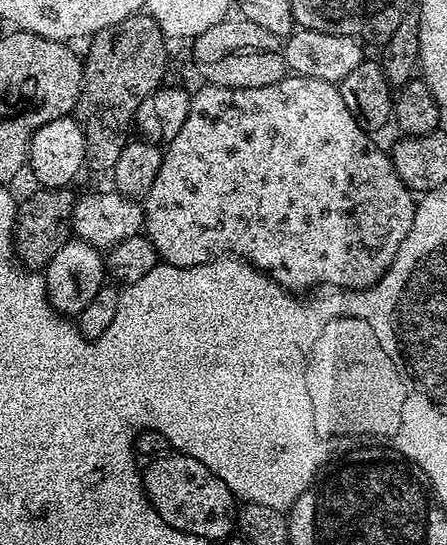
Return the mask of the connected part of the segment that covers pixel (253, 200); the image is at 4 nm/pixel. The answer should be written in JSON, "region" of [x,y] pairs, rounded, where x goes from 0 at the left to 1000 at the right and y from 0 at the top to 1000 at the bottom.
{"region":[[[653,136],[615,154],[575,163],[454,156],[445,169],[434,169],[423,215],[414,215],[405,244],[396,244],[396,251],[371,264],[360,310],[333,354],[318,367],[324,429],[347,451],[358,477],[376,490],[438,490],[506,464],[559,483],[564,490],[577,490],[588,503],[600,505],[609,519],[626,519],[653,538],[694,536],[687,532],[711,519],[743,519],[738,525],[749,530],[819,530],[830,521],[846,519],[875,490],[895,450],[924,413],[933,378],[931,360],[897,332],[897,325],[888,325],[872,283],[864,275],[855,277],[830,255],[837,253],[814,240],[810,226],[794,217],[781,193],[772,193],[765,165],[747,152]]]}

